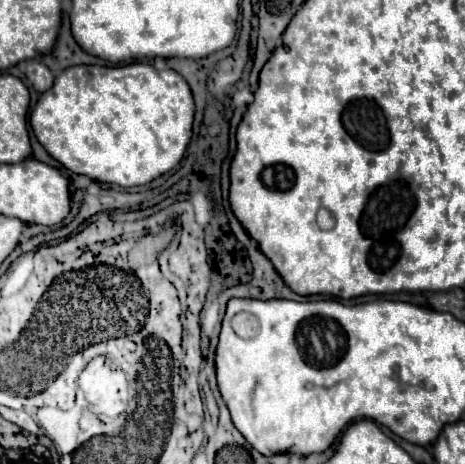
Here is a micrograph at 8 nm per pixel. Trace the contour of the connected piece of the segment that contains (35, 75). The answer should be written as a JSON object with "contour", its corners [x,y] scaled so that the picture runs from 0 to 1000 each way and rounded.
{"contour":[[[60,129],[56,168],[69,177],[69,185],[73,185],[82,198],[99,198],[99,194],[116,181],[116,159],[112,159],[108,147],[103,147],[99,138],[90,138],[86,129]]]}

